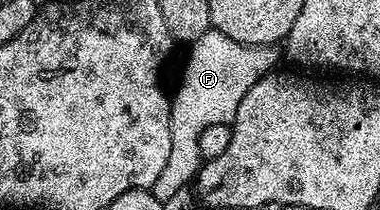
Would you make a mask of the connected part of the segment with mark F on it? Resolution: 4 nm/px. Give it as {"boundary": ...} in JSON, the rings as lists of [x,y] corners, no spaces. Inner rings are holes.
{"boundary":[[[208,29],[196,41],[191,42],[188,53],[188,62],[184,65],[184,74],[180,77],[180,86],[176,93],[171,94],[172,104],[176,109],[196,109],[200,117],[208,117],[208,121],[217,121],[223,125],[228,124],[224,117],[233,121],[236,116],[232,109],[238,111],[242,99],[246,99],[246,91],[258,83],[258,79],[267,77],[269,73],[277,68],[276,60],[282,57],[281,50],[275,45],[247,45],[246,43],[234,43],[230,35],[222,35],[216,29]]]}

